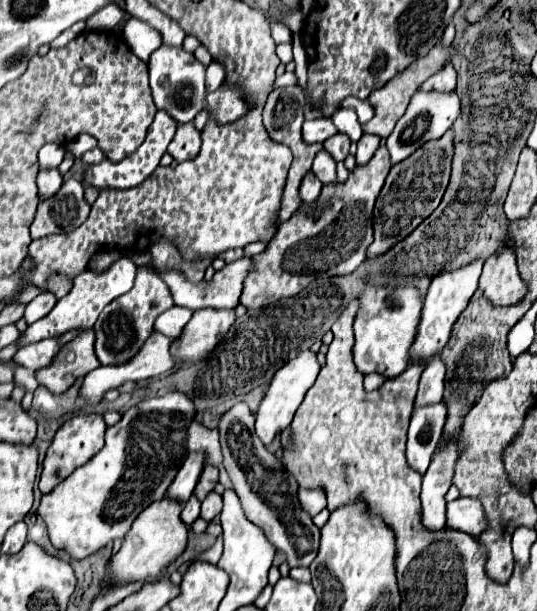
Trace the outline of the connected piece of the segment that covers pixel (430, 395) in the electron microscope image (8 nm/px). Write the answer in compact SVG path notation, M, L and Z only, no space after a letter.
M435 354L427 362L427 368L421 376L415 408L421 408L421 404L437 404L443 398L443 386L445 386L445 362L441 360L441 354Z

